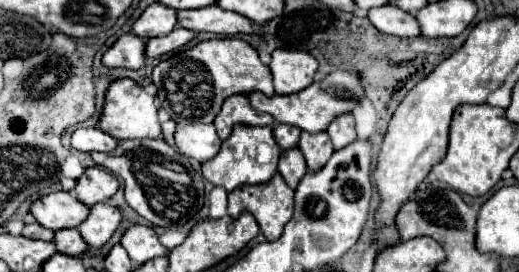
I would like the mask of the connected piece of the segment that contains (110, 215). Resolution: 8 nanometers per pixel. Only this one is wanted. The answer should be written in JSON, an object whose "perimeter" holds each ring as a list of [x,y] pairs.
{"perimeter":[[[103,202],[91,208],[87,222],[83,222],[83,226],[79,226],[77,230],[83,234],[85,242],[91,248],[101,248],[109,242],[113,232],[119,228],[121,220],[123,220],[121,210],[109,202]]]}

